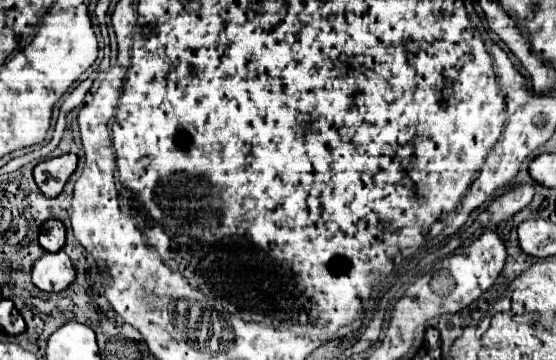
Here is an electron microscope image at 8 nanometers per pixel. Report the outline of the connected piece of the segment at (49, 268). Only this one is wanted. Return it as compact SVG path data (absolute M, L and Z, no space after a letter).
M59 250L55 254L45 254L33 264L33 284L43 292L61 292L71 286L77 278L77 270L71 258Z

